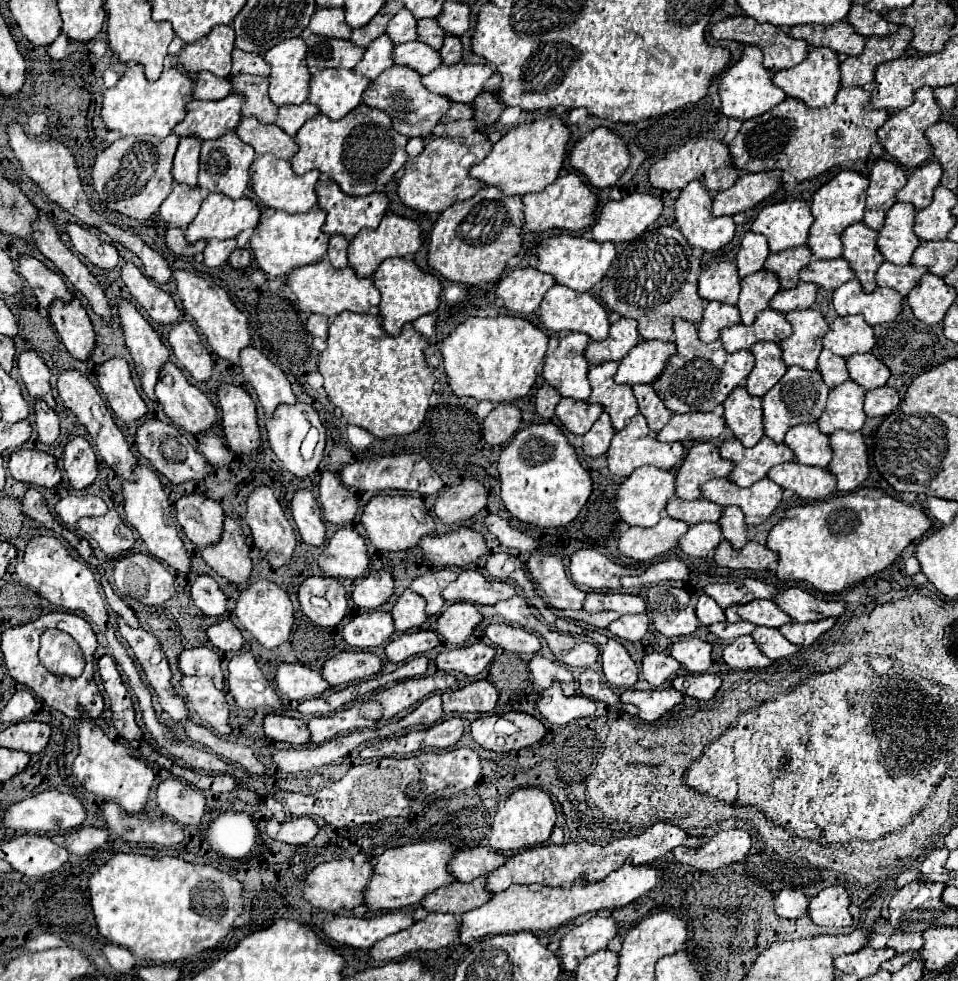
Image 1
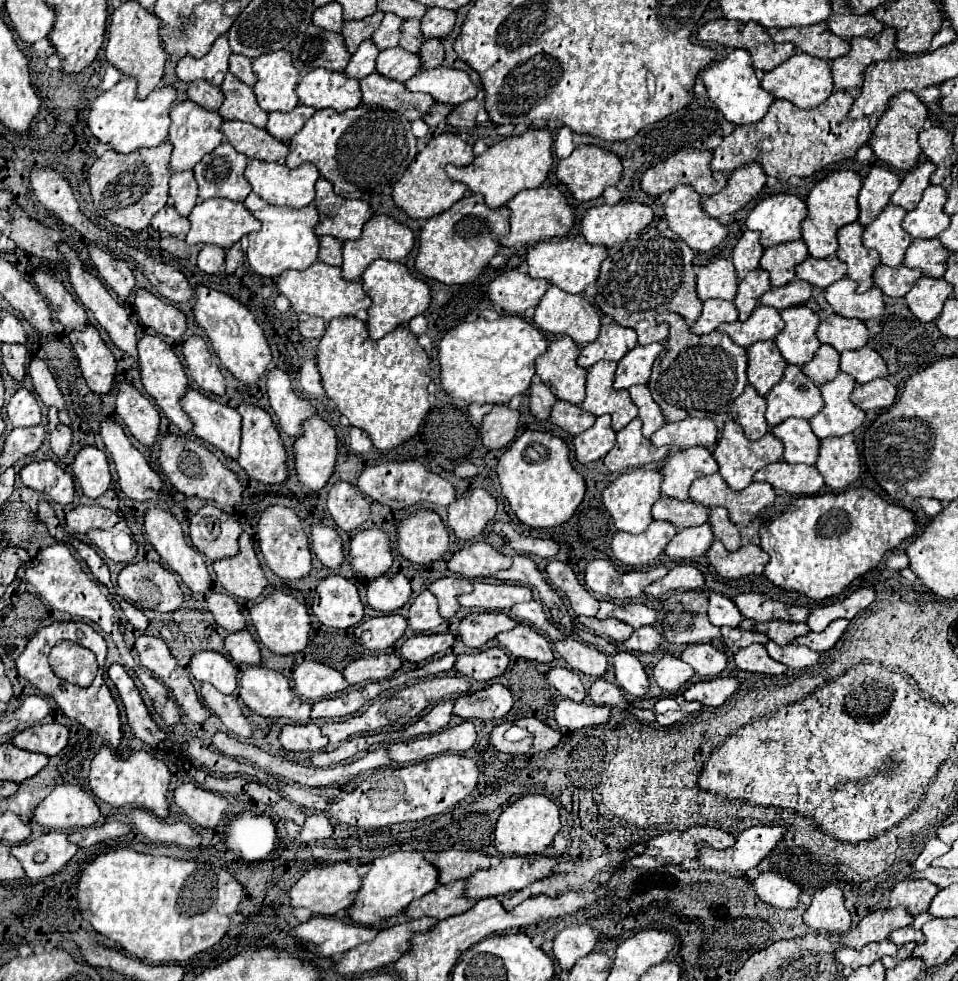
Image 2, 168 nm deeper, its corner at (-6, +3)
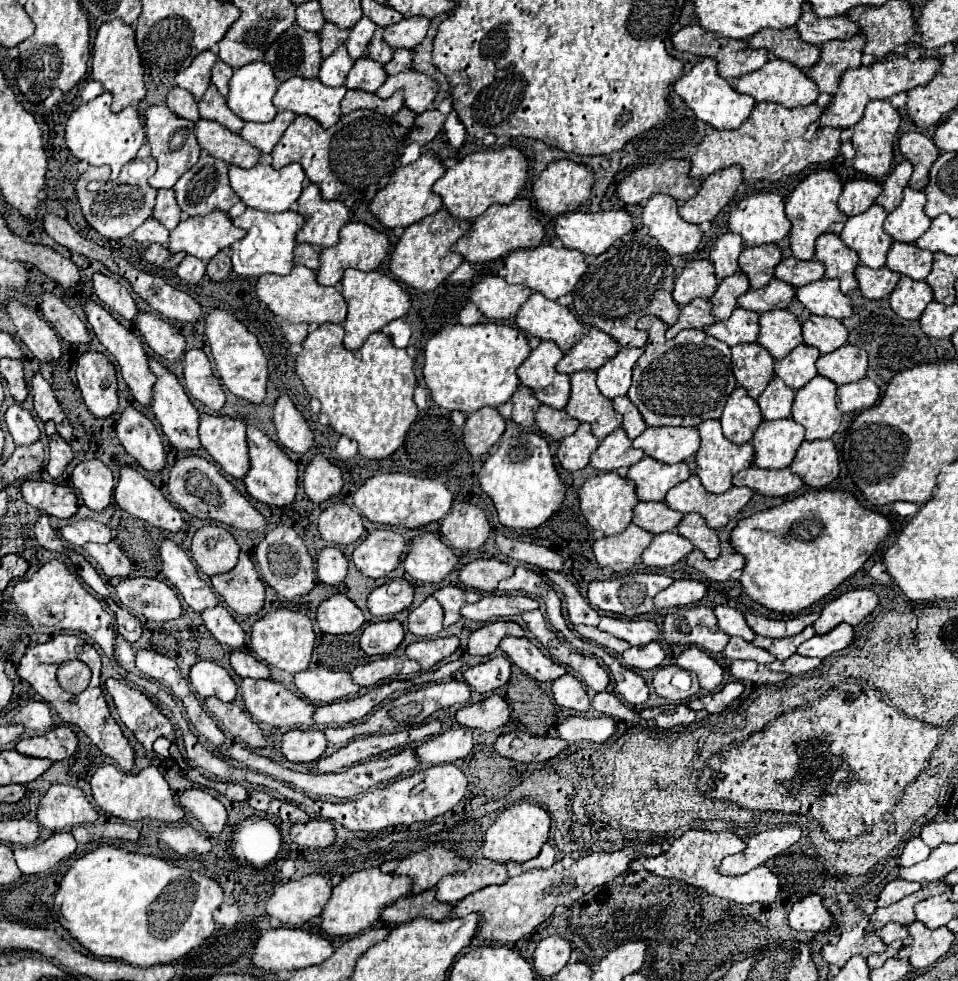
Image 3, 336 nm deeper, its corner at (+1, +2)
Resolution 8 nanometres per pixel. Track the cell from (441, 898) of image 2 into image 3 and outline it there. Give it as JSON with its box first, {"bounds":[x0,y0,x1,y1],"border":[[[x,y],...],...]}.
{"bounds":[380,890,452,926],"border":[[[426,890],[422,894],[404,896],[404,898],[396,900],[392,906],[382,910],[380,920],[390,924],[390,926],[410,922],[410,920],[414,920],[418,916],[442,922],[442,920],[446,920],[450,916],[450,910],[452,910],[452,904],[438,902],[434,898],[434,890]]]}

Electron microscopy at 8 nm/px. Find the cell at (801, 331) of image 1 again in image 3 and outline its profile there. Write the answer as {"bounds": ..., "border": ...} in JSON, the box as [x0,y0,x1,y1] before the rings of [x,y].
{"bounds":[758,310,802,360],"border":[[[770,310],[760,316],[758,344],[770,352],[774,360],[782,360],[802,344],[802,328],[788,310]]]}

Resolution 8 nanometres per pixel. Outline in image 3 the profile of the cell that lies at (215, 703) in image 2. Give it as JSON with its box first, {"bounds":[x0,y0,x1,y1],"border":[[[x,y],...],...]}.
{"bounds":[206,698,268,748],"border":[[[206,698],[206,708],[220,722],[220,726],[226,732],[240,738],[250,748],[264,748],[266,746],[268,740],[264,736],[264,732],[234,702],[222,702],[218,698]]]}

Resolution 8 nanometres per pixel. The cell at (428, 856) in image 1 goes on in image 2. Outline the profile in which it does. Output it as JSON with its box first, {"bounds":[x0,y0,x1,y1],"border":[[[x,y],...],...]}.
{"bounds":[349,851,439,925],"border":[[[397,851],[387,857],[375,859],[369,873],[363,877],[363,885],[357,891],[355,903],[349,907],[349,917],[361,925],[375,925],[385,917],[397,915],[411,901],[423,897],[439,885],[439,871],[425,859],[423,851]]]}

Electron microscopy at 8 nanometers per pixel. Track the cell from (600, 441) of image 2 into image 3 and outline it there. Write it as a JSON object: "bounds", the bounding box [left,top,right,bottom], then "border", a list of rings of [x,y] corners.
{"bounds":[556,424,598,472],"border":[[[580,424],[572,436],[560,442],[556,458],[564,470],[576,472],[588,464],[596,448],[598,448],[598,440],[592,436],[590,424]]]}

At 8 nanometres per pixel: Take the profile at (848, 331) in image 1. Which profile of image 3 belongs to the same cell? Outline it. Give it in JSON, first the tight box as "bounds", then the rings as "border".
{"bounds":[802,316,848,354],"border":[[[810,316],[802,324],[802,336],[804,336],[804,344],[818,348],[822,354],[828,354],[846,344],[848,332],[840,320]]]}

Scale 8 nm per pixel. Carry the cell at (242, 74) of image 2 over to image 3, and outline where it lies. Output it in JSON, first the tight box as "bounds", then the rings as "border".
{"bounds":[212,60,232,96],"border":[[[218,60],[214,66],[212,66],[212,84],[218,88],[218,92],[222,96],[228,94],[228,80],[232,76],[232,68],[228,64],[224,64],[222,60]]]}

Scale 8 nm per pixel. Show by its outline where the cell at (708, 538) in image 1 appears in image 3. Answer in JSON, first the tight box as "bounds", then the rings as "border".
{"bounds":[642,532,694,568],"border":[[[678,532],[656,534],[642,554],[642,564],[648,568],[668,568],[684,560],[692,550],[694,546],[690,544],[690,540],[684,540],[682,536],[678,536]]]}

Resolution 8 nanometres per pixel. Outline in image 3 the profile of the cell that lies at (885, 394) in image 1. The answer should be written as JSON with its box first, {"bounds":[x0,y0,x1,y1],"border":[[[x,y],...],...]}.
{"bounds":[838,378,880,412],"border":[[[870,378],[838,386],[838,410],[840,412],[862,412],[880,400],[880,390]]]}

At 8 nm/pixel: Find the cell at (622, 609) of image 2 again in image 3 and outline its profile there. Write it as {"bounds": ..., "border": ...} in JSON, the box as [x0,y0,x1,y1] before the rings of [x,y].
{"bounds":[598,616,662,646],"border":[[[604,616],[598,628],[608,634],[614,634],[620,640],[626,640],[630,646],[644,646],[650,642],[658,642],[662,634],[654,620],[626,620],[614,616]]]}

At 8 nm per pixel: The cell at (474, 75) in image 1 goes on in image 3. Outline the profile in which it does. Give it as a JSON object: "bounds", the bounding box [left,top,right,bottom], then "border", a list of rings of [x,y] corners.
{"bounds":[376,70,436,114],"border":[[[406,70],[394,76],[388,76],[386,82],[382,84],[382,88],[378,88],[376,96],[378,98],[390,98],[396,90],[402,90],[404,96],[404,106],[410,108],[412,112],[420,114],[428,108],[428,104],[432,104],[434,96],[436,96],[436,82],[430,80],[428,76],[414,72],[414,70]]]}

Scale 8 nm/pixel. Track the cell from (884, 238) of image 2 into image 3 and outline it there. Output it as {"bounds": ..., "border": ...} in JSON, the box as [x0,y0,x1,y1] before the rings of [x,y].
{"bounds":[840,204,892,268],"border":[[[874,204],[866,212],[850,216],[840,232],[840,240],[844,240],[848,248],[856,250],[860,264],[868,268],[882,268],[886,264],[886,252],[892,244],[892,238],[882,228],[884,220],[884,208]]]}

